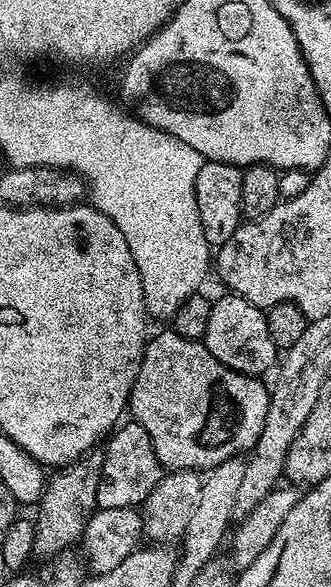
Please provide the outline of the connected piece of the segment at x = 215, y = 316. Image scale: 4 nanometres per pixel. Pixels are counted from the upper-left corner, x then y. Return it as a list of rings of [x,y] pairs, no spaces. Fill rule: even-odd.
[[[227,292],[224,295],[224,298],[215,298],[211,303],[208,323],[201,339],[203,345],[230,370],[252,376],[266,375],[266,370],[271,365],[271,369],[276,365],[277,351],[273,344],[273,336],[269,336],[264,307],[255,306],[239,294]]]

